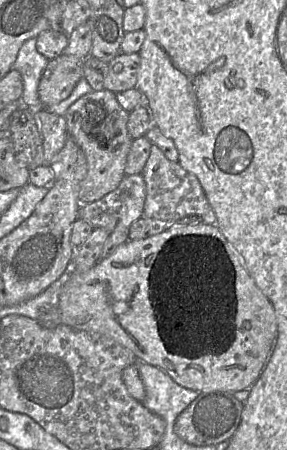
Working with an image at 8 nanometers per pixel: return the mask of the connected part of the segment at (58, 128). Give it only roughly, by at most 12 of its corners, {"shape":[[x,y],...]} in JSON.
{"shape":[[47,108],[34,116],[50,165],[67,140],[66,120]]}

